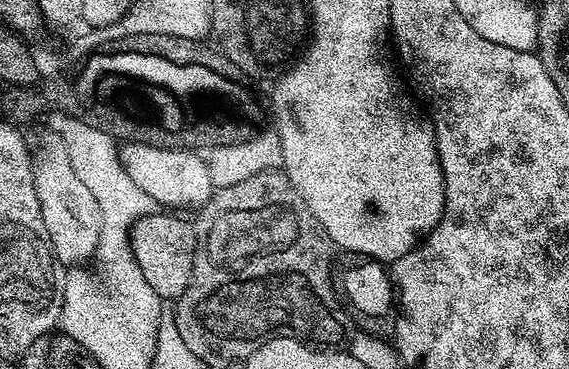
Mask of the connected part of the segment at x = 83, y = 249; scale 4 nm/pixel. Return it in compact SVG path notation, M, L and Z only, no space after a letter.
M52 134L52 136L48 136L44 141L41 142L40 146L35 147L33 153L33 164L32 171L34 172L34 188L35 192L39 197L39 201L41 201L41 209L42 209L42 222L46 227L47 235L50 236L50 242L52 246L52 250L55 252L55 256L57 261L61 264L70 264L69 266L76 266L82 264L84 260L88 259L88 261L95 255L97 250L98 238L101 235L102 230L102 216L101 216L101 208L98 206L98 202L94 199L94 194L90 192L87 188L86 184L82 183L82 180L78 179L78 176L74 173L74 168L71 167L69 153L66 152L64 143L60 141L59 135Z

